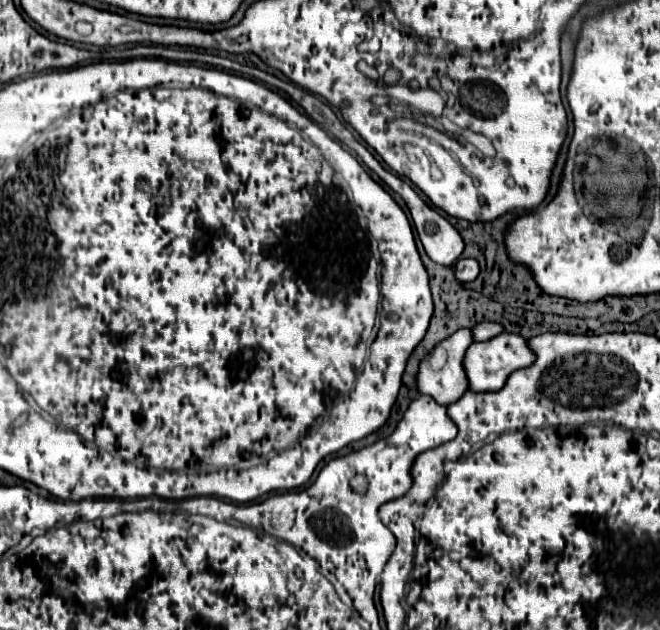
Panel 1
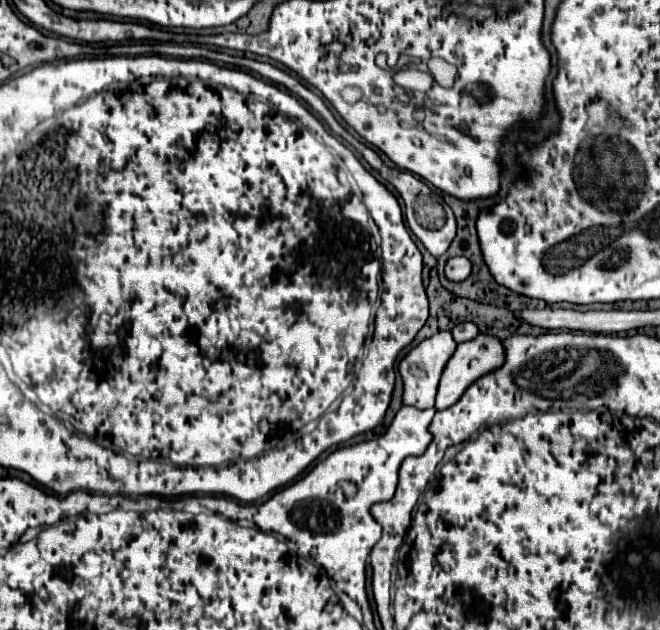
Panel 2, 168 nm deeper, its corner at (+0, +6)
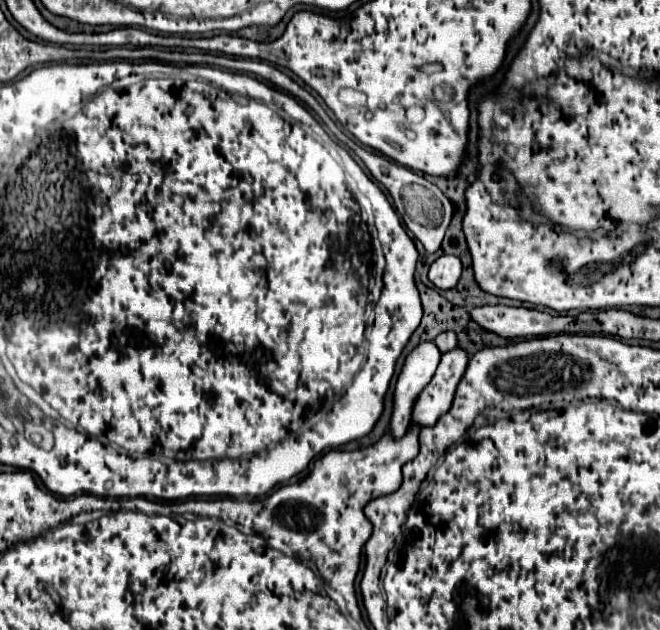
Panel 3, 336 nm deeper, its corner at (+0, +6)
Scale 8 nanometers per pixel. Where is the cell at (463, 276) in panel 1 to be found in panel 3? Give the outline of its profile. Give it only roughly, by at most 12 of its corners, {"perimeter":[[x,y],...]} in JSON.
{"perimeter":[[443,255],[429,267],[439,289],[453,289],[463,265],[455,255]]}

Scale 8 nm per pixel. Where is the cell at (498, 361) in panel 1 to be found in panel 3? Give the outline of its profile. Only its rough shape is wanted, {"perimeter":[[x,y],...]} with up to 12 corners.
{"perimeter":[[461,347],[443,353],[433,381],[417,397],[421,427],[449,411],[469,363]]}

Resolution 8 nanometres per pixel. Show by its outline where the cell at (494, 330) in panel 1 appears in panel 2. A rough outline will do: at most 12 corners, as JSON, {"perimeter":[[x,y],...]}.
{"perimeter":[[465,321],[451,329],[455,343],[477,337],[477,325]]}

